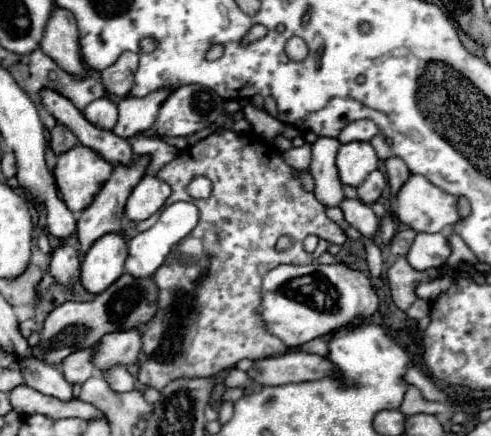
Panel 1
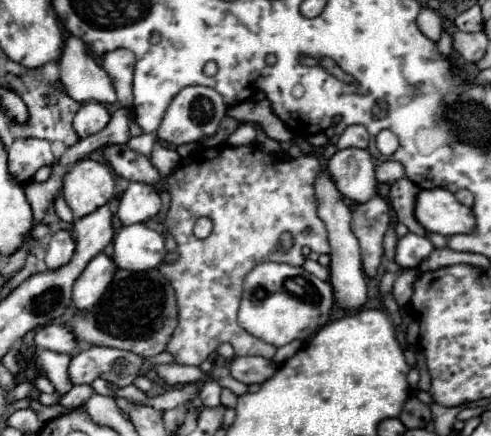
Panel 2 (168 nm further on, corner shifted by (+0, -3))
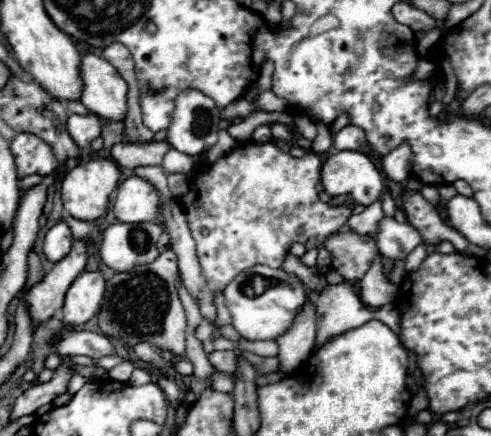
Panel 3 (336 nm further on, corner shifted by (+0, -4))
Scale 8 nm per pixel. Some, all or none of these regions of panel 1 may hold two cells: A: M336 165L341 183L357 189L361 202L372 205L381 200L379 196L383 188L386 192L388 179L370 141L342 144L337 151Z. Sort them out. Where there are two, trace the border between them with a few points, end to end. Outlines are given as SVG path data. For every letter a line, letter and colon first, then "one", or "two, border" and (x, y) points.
A: two, border (380, 168), (375, 169), (357, 188)

